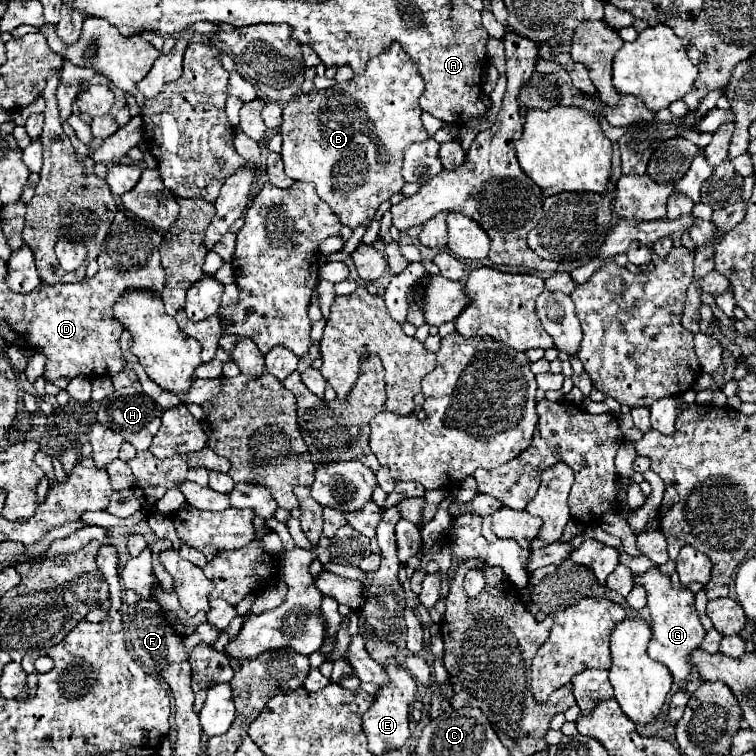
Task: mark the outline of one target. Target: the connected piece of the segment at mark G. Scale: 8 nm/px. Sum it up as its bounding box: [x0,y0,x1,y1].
[634,567,706,683]

